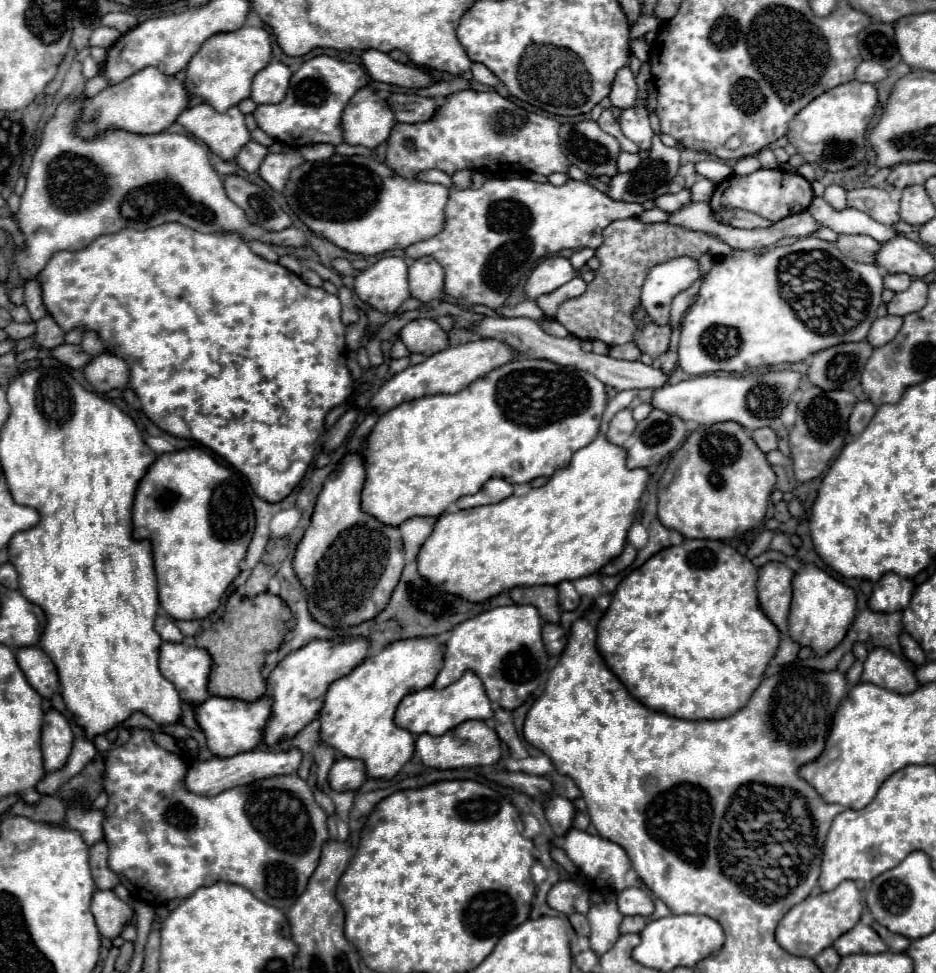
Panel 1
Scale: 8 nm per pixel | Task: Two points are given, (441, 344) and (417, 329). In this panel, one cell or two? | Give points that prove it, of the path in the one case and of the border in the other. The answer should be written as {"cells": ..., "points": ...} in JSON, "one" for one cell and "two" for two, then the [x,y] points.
{"cells":"one","points":[[435,341]]}

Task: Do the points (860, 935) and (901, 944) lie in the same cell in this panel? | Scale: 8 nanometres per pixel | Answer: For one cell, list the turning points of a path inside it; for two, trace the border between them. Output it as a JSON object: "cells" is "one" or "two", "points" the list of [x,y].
{"cells":"two","points":[[871,923],[872,927],[875,929],[875,932],[878,932],[879,936],[882,937],[882,939],[885,941],[885,944],[887,944],[888,951]]}

